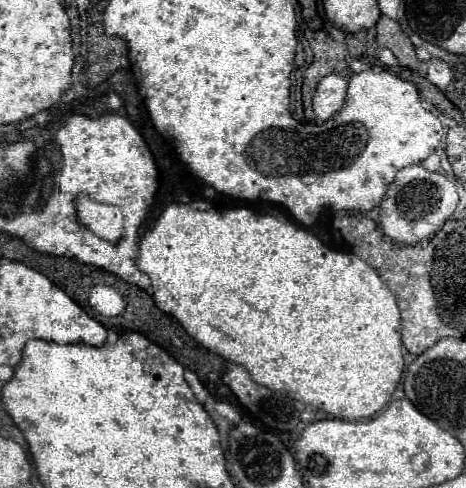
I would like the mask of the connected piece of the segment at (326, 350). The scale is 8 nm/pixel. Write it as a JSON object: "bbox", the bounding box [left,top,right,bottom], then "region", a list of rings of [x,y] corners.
{"bbox":[136,203,404,419],"region":[[[170,203],[156,225],[146,233],[146,237],[140,241],[140,253],[136,257],[136,267],[144,271],[152,281],[153,300],[164,313],[174,315],[186,333],[194,337],[200,345],[206,349],[214,349],[224,359],[230,359],[232,363],[244,365],[250,371],[250,377],[266,385],[274,391],[286,393],[290,399],[302,401],[306,405],[314,405],[316,409],[336,417],[336,419],[368,419],[380,413],[392,399],[396,385],[404,371],[404,355],[402,355],[402,333],[400,333],[402,311],[396,311],[394,293],[388,289],[388,285],[378,277],[378,271],[370,267],[364,259],[360,259],[354,253],[343,252],[324,247],[318,237],[314,237],[305,228],[295,225],[293,222],[280,219],[272,215],[256,215],[246,207],[236,207],[224,210],[210,209],[209,211],[196,211],[188,204]]]}

